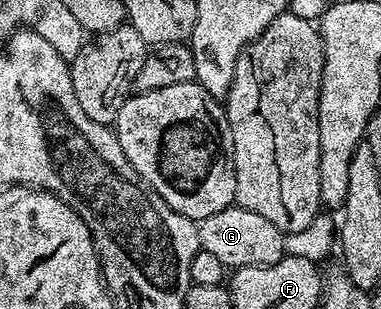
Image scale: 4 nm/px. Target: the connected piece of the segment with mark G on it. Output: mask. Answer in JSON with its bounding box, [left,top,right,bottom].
[198,206,286,270]

